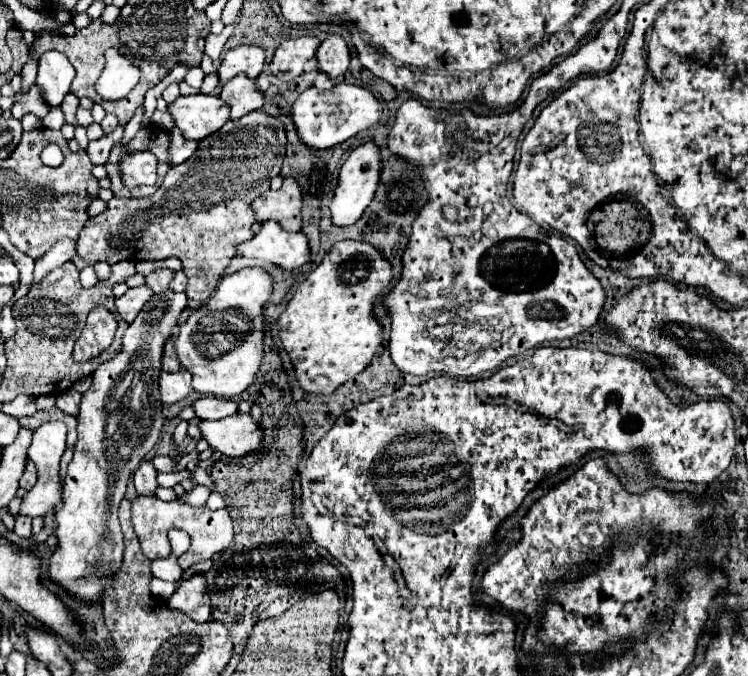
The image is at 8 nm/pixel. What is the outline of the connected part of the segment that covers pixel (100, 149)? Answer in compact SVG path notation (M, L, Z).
M118 127L116 131L108 133L110 137L102 137L102 139L98 139L98 141L90 141L90 145L88 145L88 157L90 157L90 161L92 161L94 165L106 165L108 155L110 155L112 147L120 141L122 133L124 133L124 129Z

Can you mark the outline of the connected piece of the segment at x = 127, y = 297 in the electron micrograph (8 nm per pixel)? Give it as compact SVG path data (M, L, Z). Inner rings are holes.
M142 285L142 287L128 289L122 297L116 297L114 305L116 305L120 317L126 323L132 323L132 319L136 319L136 315L142 311L142 307L146 305L146 301L150 297L152 297L152 289L146 287L146 285Z

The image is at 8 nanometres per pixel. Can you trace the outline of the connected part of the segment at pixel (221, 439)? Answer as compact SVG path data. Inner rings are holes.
M236 413L220 421L200 421L198 429L208 447L226 457L254 453L262 441L262 431L248 413Z

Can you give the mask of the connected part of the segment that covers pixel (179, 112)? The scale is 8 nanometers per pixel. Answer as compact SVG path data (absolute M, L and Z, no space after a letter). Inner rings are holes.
M180 95L168 105L168 113L174 125L186 139L200 141L206 135L218 131L228 121L228 107L214 95Z

